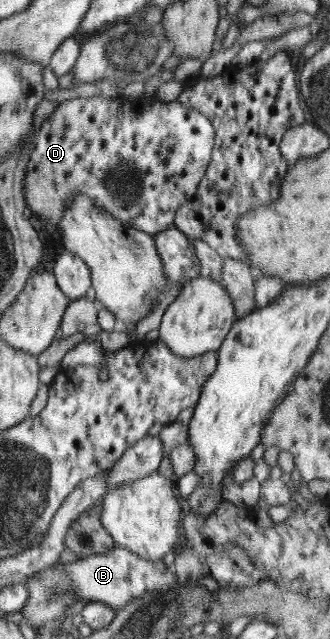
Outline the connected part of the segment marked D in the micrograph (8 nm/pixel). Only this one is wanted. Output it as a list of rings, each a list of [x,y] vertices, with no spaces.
[[[116,96],[115,98],[91,97],[87,99],[78,98],[66,100],[58,103],[53,112],[40,124],[38,136],[34,143],[34,148],[30,152],[30,159],[25,170],[26,185],[24,185],[24,196],[26,202],[27,216],[34,221],[36,229],[42,232],[43,238],[48,236],[61,236],[63,232],[62,222],[64,210],[68,208],[68,202],[76,194],[86,194],[88,198],[92,198],[92,202],[96,202],[96,206],[100,206],[104,210],[108,210],[110,214],[117,219],[127,223],[136,230],[155,235],[163,230],[170,229],[175,224],[175,214],[180,206],[189,204],[194,193],[196,193],[200,180],[206,172],[208,162],[210,162],[210,152],[216,140],[216,131],[214,130],[211,119],[200,112],[199,108],[184,106],[183,103],[176,101],[164,102],[158,98],[128,98],[125,96]]]

